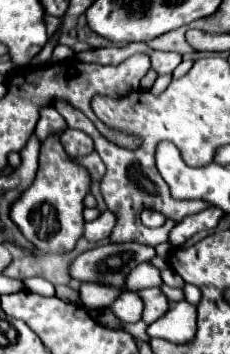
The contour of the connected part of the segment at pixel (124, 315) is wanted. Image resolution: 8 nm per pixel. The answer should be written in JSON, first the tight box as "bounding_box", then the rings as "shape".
{"bounding_box":[109,292,143,322],"shape":[[[125,292],[109,306],[109,310],[123,322],[137,322],[141,320],[143,302],[136,292]]]}

